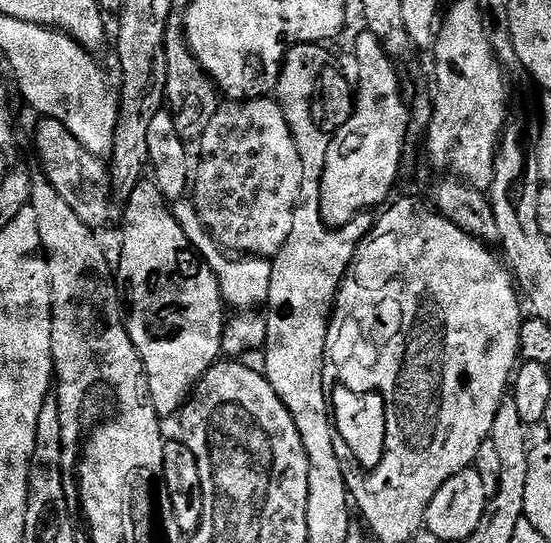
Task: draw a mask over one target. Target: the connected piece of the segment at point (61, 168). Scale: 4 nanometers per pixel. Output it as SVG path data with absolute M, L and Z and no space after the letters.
M42 117L37 126L37 154L41 157L40 169L45 171L47 180L71 204L75 216L83 220L94 232L109 222L109 213L115 209L113 187L109 185L109 167L102 159L96 158L69 129L59 120Z

